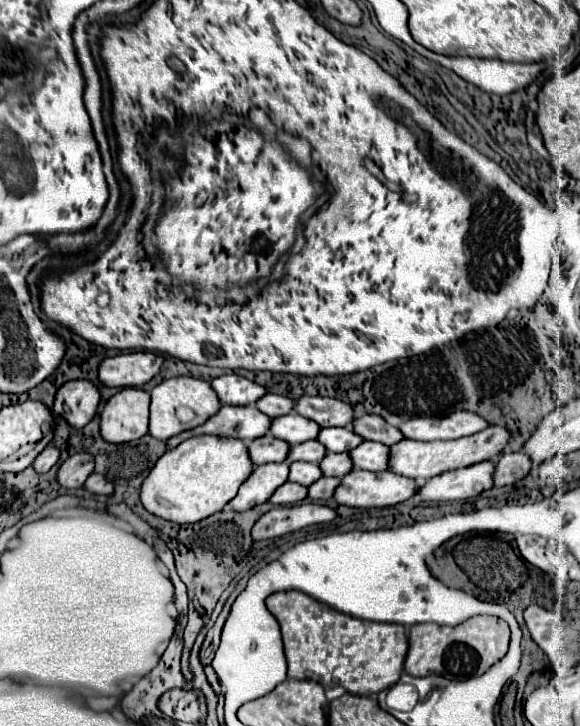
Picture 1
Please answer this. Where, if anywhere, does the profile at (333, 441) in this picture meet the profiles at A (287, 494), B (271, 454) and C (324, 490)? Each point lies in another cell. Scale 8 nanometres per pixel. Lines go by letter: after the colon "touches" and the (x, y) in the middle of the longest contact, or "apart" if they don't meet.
A: apart
B: apart
C: apart

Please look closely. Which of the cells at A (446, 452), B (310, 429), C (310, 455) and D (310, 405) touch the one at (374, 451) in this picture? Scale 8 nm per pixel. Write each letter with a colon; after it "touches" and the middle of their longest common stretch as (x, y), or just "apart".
A: touches (390, 458)
B: apart
C: apart
D: apart

